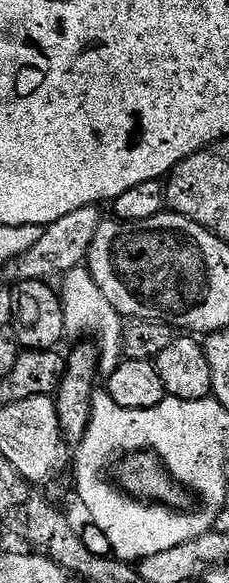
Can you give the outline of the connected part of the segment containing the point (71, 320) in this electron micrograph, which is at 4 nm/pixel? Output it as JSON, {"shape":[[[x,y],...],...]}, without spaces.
{"shape":[[[86,265],[76,266],[66,273],[61,282],[64,304],[64,324],[66,335],[72,338],[92,338],[98,351],[98,369],[102,375],[111,375],[124,357],[124,319],[111,307],[110,300],[103,295]]]}

